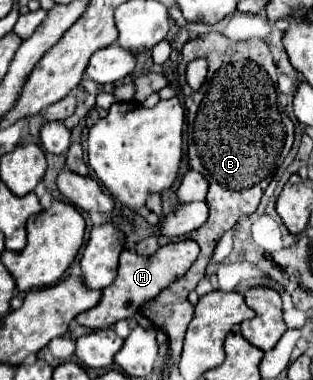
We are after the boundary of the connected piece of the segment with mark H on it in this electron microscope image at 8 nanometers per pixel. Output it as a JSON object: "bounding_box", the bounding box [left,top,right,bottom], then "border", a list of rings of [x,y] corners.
{"bounding_box":[77,241,199,329],"border":[[[195,241],[169,243],[169,245],[161,247],[153,257],[141,257],[135,251],[123,251],[121,259],[119,259],[119,271],[117,271],[115,281],[103,289],[103,299],[99,301],[99,305],[95,305],[95,309],[83,311],[77,317],[77,323],[83,327],[89,327],[89,329],[105,329],[105,327],[115,325],[121,319],[133,317],[139,311],[139,307],[143,305],[143,301],[153,299],[171,281],[175,281],[175,277],[181,277],[193,265],[197,255],[199,255],[199,245]]]}

